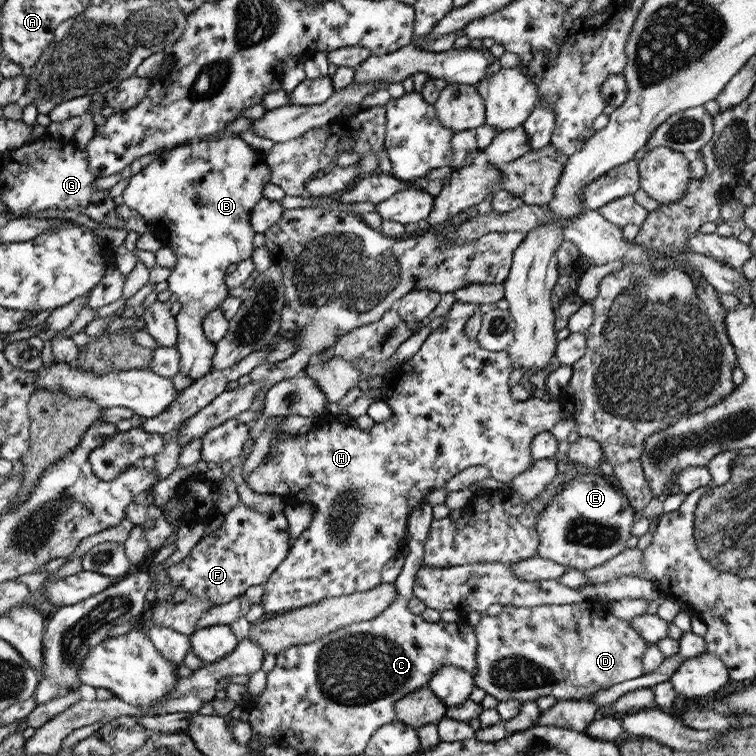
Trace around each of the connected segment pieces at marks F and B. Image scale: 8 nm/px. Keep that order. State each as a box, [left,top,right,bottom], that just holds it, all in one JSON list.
[[164,502,293,605],[122,133,270,382]]

